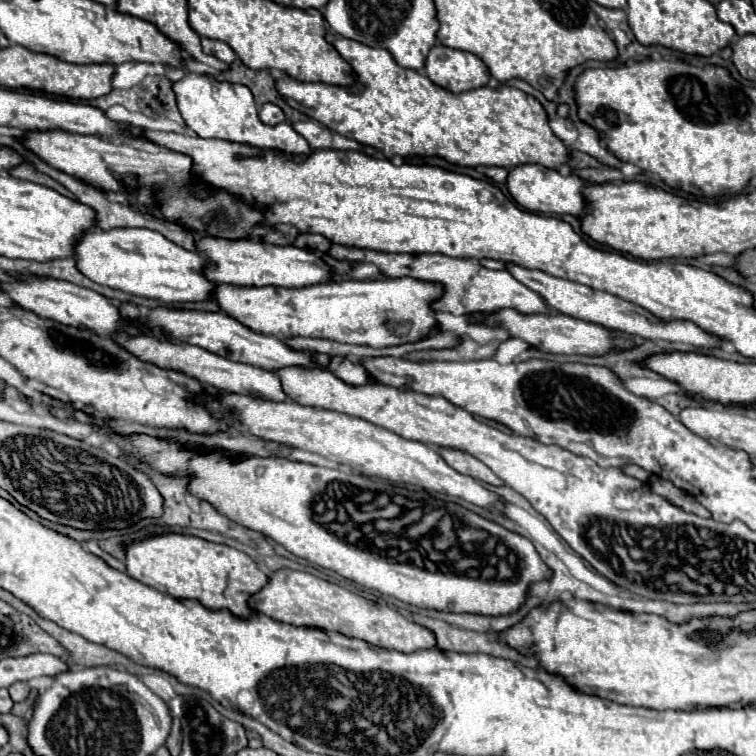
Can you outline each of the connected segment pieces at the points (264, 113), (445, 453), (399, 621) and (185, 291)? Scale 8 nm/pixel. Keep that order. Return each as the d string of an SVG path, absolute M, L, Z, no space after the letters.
M264 104L264 106L260 106L260 120L264 122L264 124L270 124L270 126L274 126L274 124L280 124L280 122L284 122L286 120L286 116L284 116L284 112L282 112L282 108L278 108L276 104Z
M440 448L440 456L458 472L466 474L466 476L472 476L476 480L482 480L486 484L494 484L494 486L500 486L502 480L486 466L482 464L478 458L470 456L468 452L462 452L462 450L456 450L456 448Z
M280 568L272 572L266 586L260 588L254 596L250 596L248 606L254 612L266 614L286 624L334 630L350 638L366 640L374 646L390 648L390 650L398 650L406 654L422 650L422 648L432 648L436 644L434 634L428 628L414 624L412 620L398 614L394 608L372 602L364 596L358 596L338 584L326 582L308 572L298 572L298 570L288 570L288 568Z
M114 228L106 232L90 230L76 244L76 260L78 270L96 284L142 298L154 298L164 304L202 302L212 298L218 286L204 274L212 264L206 256L184 250L160 232L146 228Z

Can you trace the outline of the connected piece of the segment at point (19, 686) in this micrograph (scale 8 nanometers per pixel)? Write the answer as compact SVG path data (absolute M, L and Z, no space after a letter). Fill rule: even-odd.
M14 682L8 690L10 690L10 698L12 698L14 702L22 702L22 700L26 700L26 696L30 694L30 686L28 686L26 682Z

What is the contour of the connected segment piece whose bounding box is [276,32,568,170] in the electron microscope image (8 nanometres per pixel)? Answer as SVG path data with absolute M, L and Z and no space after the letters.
M326 32L324 38L354 68L356 82L352 86L332 86L332 84L298 82L286 76L276 80L276 90L292 108L306 114L308 118L318 120L328 130L354 138L364 146L376 148L386 158L440 156L460 166L502 166L508 170L522 164L540 164L544 168L554 170L564 162L568 162L568 148L552 134L548 126L548 116L534 96L528 96L522 90L510 88L506 84L500 84L496 88L488 85L480 86L468 92L454 94L450 90L436 86L428 76L398 66L390 56L390 52L386 52L384 48L370 48L366 44L336 36L332 32Z

